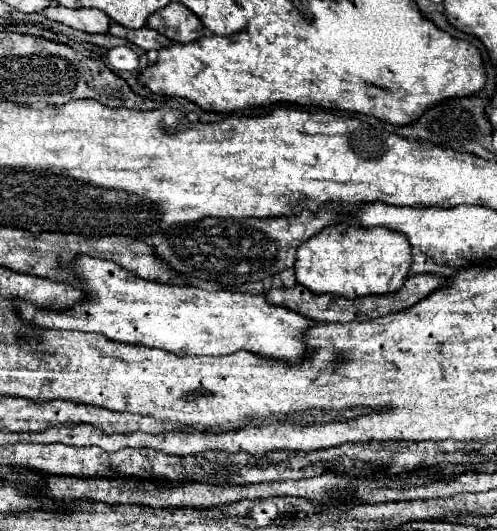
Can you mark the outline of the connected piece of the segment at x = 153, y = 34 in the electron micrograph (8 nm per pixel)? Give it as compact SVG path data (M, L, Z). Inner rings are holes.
M114 20L110 22L110 30L108 30L108 32L110 32L112 36L124 38L124 40L136 44L136 46L142 48L142 50L160 50L160 48L172 44L166 36L158 34L158 32L152 30L152 28L138 28L138 30L130 30L130 28L124 28L124 26L116 24Z

